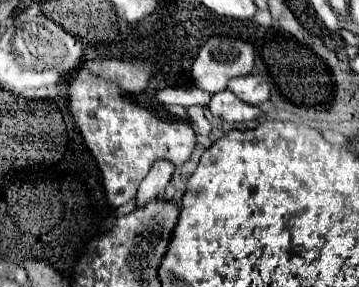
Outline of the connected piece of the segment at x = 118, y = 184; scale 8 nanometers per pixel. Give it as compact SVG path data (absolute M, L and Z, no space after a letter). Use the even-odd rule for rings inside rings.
M89 61L87 65L81 65L81 71L69 85L71 115L103 173L107 199L113 207L133 199L155 159L171 159L175 167L181 167L195 149L195 133L191 125L159 119L155 113L121 97L123 92L135 95L144 92L153 79L153 71L155 65L143 61Z

